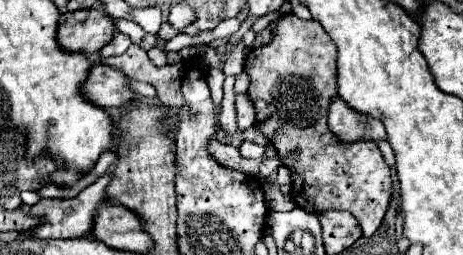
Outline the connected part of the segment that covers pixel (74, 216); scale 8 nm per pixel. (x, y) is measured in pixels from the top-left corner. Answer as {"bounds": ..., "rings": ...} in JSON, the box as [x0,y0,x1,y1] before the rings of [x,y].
{"bounds":[17,173,113,239],"rings":[[[105,173],[95,183],[85,187],[77,197],[73,199],[41,199],[31,207],[31,215],[39,217],[39,225],[31,233],[19,233],[17,239],[77,239],[77,237],[89,237],[89,229],[93,227],[93,217],[97,213],[97,207],[107,201],[105,189],[111,183],[113,175]]]}

